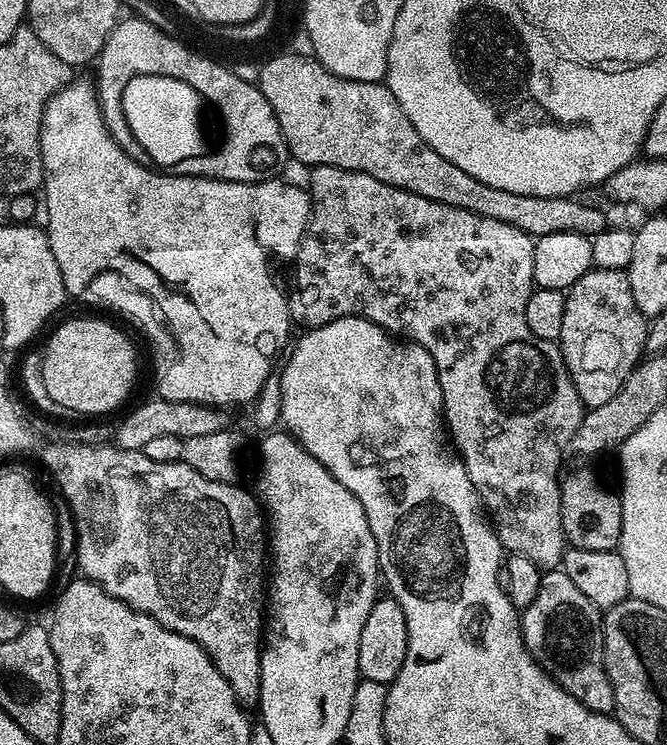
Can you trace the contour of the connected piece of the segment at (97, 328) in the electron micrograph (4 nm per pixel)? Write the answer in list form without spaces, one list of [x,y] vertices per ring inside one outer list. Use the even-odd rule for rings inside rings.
[[[84,316],[81,320],[68,320],[60,324],[52,332],[48,345],[42,348],[42,378],[46,382],[46,390],[54,402],[66,406],[69,413],[89,412],[96,416],[99,412],[112,412],[128,396],[132,383],[136,380],[136,352],[132,344],[112,324],[104,320],[91,320]]]

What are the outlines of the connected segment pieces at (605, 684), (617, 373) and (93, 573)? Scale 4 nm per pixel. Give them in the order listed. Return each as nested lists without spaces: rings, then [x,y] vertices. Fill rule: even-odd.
[[[548,570],[540,577],[537,597],[520,612],[520,633],[536,663],[578,702],[590,710],[611,713],[614,690],[604,669],[602,612],[566,578],[563,570]]]
[[[593,267],[567,289],[558,347],[585,409],[603,406],[645,355],[649,321],[639,312],[624,272]]]
[[[83,442],[74,448],[57,448],[51,445],[40,448],[40,456],[44,459],[49,474],[56,479],[56,484],[72,511],[72,520],[76,523],[76,560],[84,571],[81,573],[95,584],[101,584],[106,594],[118,598],[123,604],[129,604],[134,610],[145,612],[162,626],[201,644],[215,661],[218,670],[228,679],[241,704],[255,705],[260,698],[260,649],[262,633],[266,628],[266,520],[257,497],[236,488],[235,483],[223,484],[210,478],[202,478],[202,474],[195,472],[189,464],[150,462],[143,451],[131,452],[119,446],[111,447],[99,448],[96,444]]]

